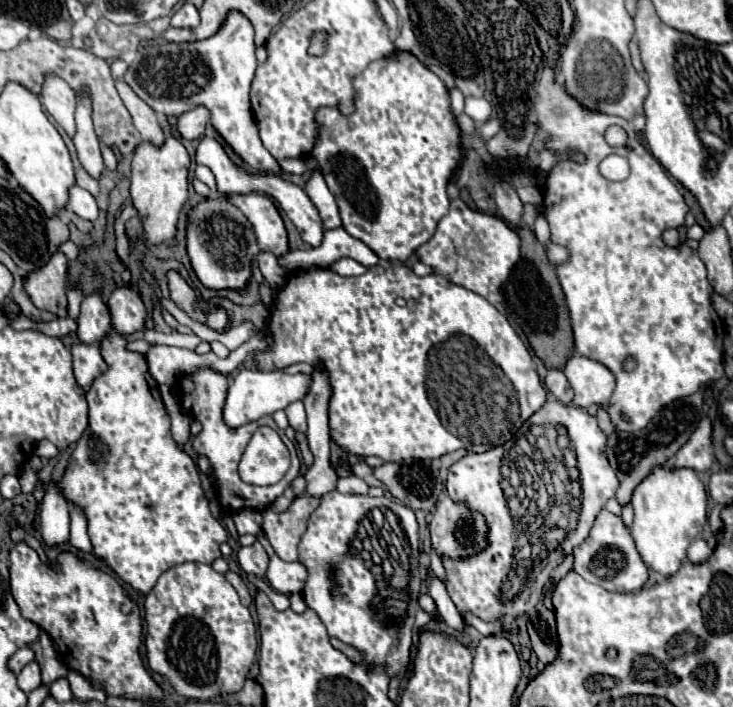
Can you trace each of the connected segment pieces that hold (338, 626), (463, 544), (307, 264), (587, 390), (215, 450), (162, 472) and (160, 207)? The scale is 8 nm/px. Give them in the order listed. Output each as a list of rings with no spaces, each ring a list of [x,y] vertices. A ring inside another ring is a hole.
[[[339,491],[323,495],[299,543],[299,561],[309,571],[303,599],[317,611],[331,637],[361,649],[367,663],[383,663],[387,673],[395,677],[409,663],[411,631],[419,609],[417,599],[423,583],[419,573],[419,523],[413,509],[399,503],[397,531],[387,529],[375,523],[373,507],[379,511],[395,509],[385,497],[343,495]]]
[[[445,495],[437,503],[435,513],[433,513],[433,521],[429,523],[429,531],[431,531],[433,549],[437,551],[437,555],[441,559],[443,557],[449,557],[449,559],[469,559],[469,557],[479,555],[481,551],[485,551],[487,545],[489,545],[489,539],[487,539],[489,527],[487,527],[487,523],[477,519],[477,517],[471,517],[469,507],[465,503],[453,501],[449,495]]]
[[[339,227],[325,231],[323,243],[317,249],[289,251],[287,255],[279,257],[279,263],[287,271],[309,271],[309,269],[325,269],[343,257],[355,259],[365,267],[373,267],[379,261],[379,257],[363,241],[351,237],[343,227]]]
[[[575,353],[565,365],[565,375],[575,391],[573,405],[589,407],[595,403],[605,407],[609,403],[615,389],[615,377],[599,361]]]
[[[201,367],[197,371],[191,371],[187,373],[181,381],[179,381],[179,399],[181,399],[181,405],[187,413],[191,413],[191,417],[195,417],[197,421],[201,421],[203,425],[203,431],[193,439],[193,447],[197,453],[203,453],[209,457],[211,461],[211,481],[215,483],[217,487],[217,495],[219,495],[219,507],[225,511],[225,513],[233,513],[237,509],[243,509],[243,507],[253,507],[253,509],[265,509],[267,505],[273,503],[275,497],[279,497],[285,487],[299,475],[301,471],[301,459],[297,455],[297,447],[295,443],[291,443],[291,440],[286,437],[284,430],[275,425],[273,417],[261,417],[259,421],[253,421],[253,423],[247,423],[247,425],[241,425],[237,429],[231,429],[225,425],[223,421],[223,405],[225,405],[225,393],[227,393],[227,387],[229,387],[229,381],[227,381],[227,375],[219,373],[217,369],[213,367]],[[261,425],[267,425],[271,429],[275,429],[281,440],[287,445],[287,449],[291,451],[291,467],[289,471],[285,473],[285,477],[273,485],[267,485],[267,487],[261,487],[261,485],[249,485],[245,483],[239,473],[237,473],[237,463],[245,451],[245,445],[247,441],[251,439],[253,431]]]
[[[131,283],[117,285],[109,295],[107,307],[111,313],[111,329],[99,343],[107,369],[87,391],[89,429],[85,429],[83,437],[77,441],[59,485],[65,499],[85,511],[93,553],[105,559],[107,565],[131,587],[149,593],[157,579],[179,563],[197,561],[211,565],[217,557],[221,557],[219,545],[225,543],[229,535],[211,515],[195,461],[171,437],[171,421],[161,401],[157,383],[147,369],[145,355],[127,349],[127,335],[143,331],[147,321],[147,309],[139,297],[139,291]]]
[[[159,117],[163,129],[163,143],[153,145],[151,141],[141,141],[135,149],[133,169],[131,169],[131,199],[143,217],[143,237],[149,245],[167,241],[175,243],[175,223],[179,211],[187,201],[187,171],[189,171],[189,153],[183,147],[181,139],[175,137],[173,127],[167,117]]]

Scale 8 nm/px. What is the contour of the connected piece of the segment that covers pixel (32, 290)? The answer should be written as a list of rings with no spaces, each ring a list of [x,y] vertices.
[[[55,253],[49,263],[41,269],[35,269],[25,275],[23,289],[37,309],[55,313],[57,317],[67,315],[67,297],[65,297],[65,275],[67,275],[67,257]]]

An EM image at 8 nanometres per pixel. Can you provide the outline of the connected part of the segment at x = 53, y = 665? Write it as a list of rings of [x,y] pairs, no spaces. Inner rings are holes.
[[[41,631],[39,643],[41,643],[41,649],[43,649],[43,669],[41,669],[41,673],[43,673],[43,685],[51,685],[57,679],[67,677],[69,669],[65,669],[65,665],[61,665],[61,659],[57,657],[57,653],[53,649],[51,637],[45,631]]]

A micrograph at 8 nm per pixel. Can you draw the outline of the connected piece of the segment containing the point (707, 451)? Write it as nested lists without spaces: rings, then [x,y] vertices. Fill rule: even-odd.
[[[703,417],[689,437],[689,441],[675,453],[673,467],[691,467],[697,473],[707,471],[713,461],[713,445],[711,445],[711,419]]]

